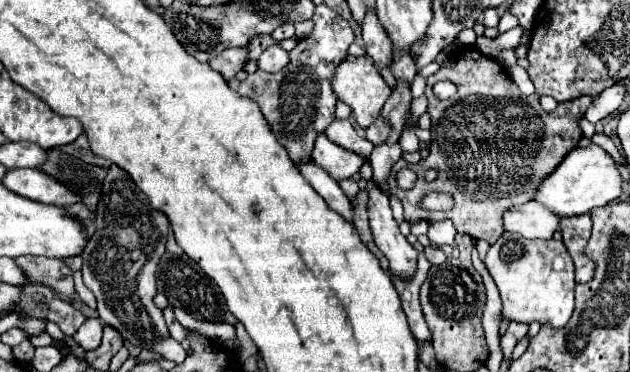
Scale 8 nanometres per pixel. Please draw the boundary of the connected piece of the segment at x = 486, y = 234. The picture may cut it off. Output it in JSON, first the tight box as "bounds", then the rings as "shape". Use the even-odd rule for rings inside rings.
{"bounds":[387,48,593,244],"shape":[[[477,48],[463,50],[453,64],[453,68],[439,68],[439,72],[427,78],[425,96],[429,98],[427,112],[431,114],[433,126],[429,156],[417,166],[409,166],[417,174],[415,186],[411,190],[397,188],[395,172],[407,166],[399,160],[391,168],[387,190],[401,200],[407,222],[451,220],[457,232],[495,244],[495,240],[505,232],[503,214],[513,206],[513,202],[525,204],[527,200],[533,200],[539,180],[549,176],[555,170],[555,164],[559,164],[559,160],[577,146],[583,136],[577,124],[593,98],[581,96],[571,102],[558,103],[553,112],[545,112],[537,94],[521,94],[507,72]],[[439,80],[451,80],[457,84],[457,94],[449,100],[439,100],[433,94],[433,86]],[[429,168],[439,170],[439,178],[435,182],[423,180],[425,170]],[[427,190],[443,190],[451,194],[455,200],[453,210],[427,212],[419,208],[419,200]]]}

